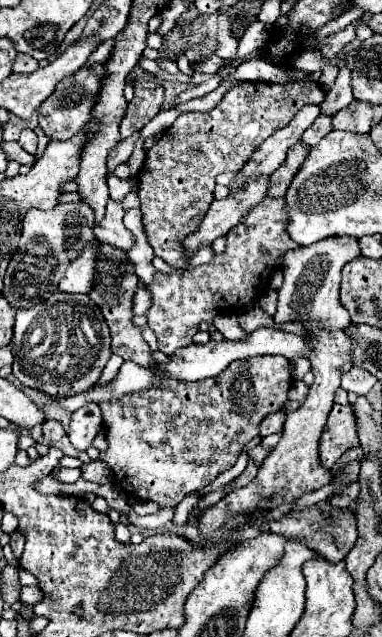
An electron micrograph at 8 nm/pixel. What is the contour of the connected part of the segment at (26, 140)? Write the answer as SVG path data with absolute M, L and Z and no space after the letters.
M24 129L22 133L20 133L20 139L18 139L18 143L20 143L20 147L24 149L24 151L28 151L28 153L36 153L36 145L38 145L38 137L36 137L36 133L32 131L32 129Z

